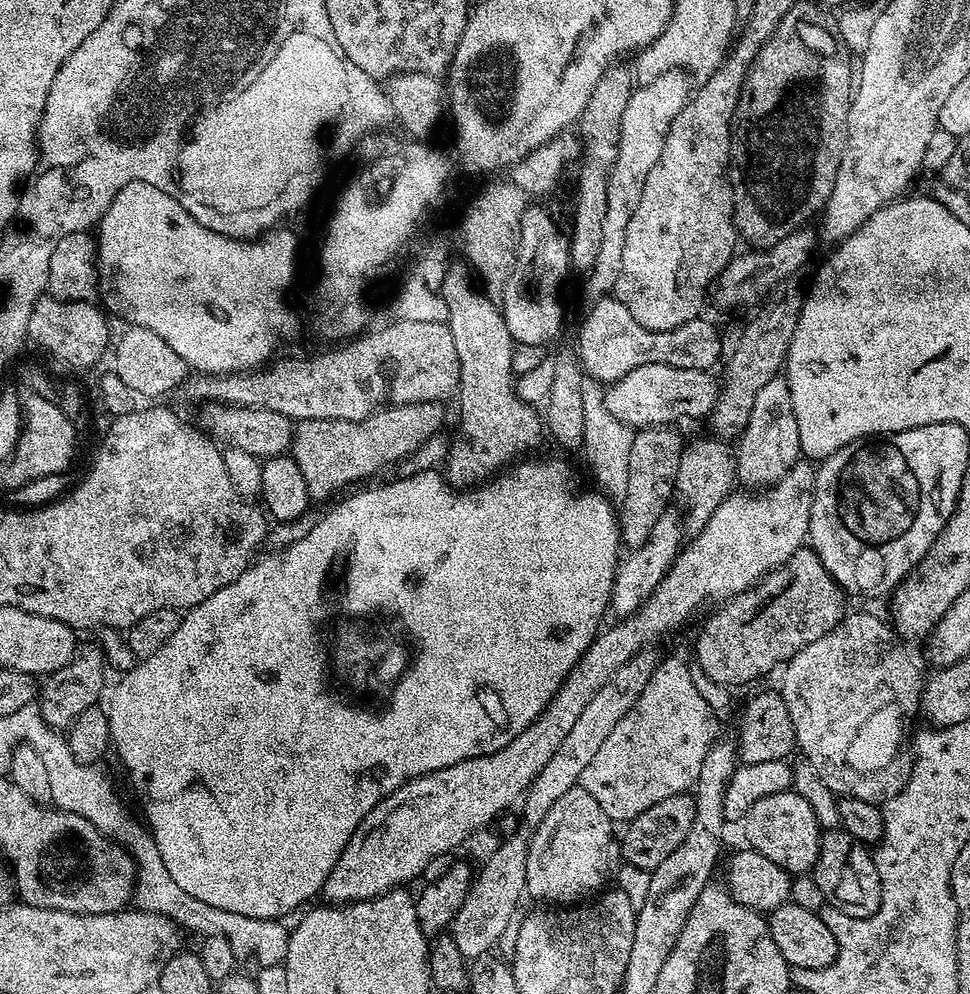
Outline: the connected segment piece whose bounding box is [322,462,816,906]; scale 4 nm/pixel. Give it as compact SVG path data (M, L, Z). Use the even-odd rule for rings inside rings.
M797 462L777 484L771 485L767 490L744 494L748 496L729 494L722 506L714 510L702 531L691 537L692 545L689 548L687 545L672 561L650 598L644 600L644 605L632 616L623 617L616 622L620 624L614 625L613 628L605 627L592 639L592 645L582 654L582 658L578 658L570 674L564 676L560 689L552 695L548 707L529 728L524 728L522 734L518 734L518 738L514 738L505 748L490 756L463 760L461 764L409 780L398 790L385 796L374 806L374 810L370 810L370 814L364 816L364 821L350 838L346 850L342 850L334 870L330 870L326 878L322 889L322 896L328 899L325 901L332 906L347 906L362 900L375 900L385 892L399 889L407 880L416 880L432 859L438 855L448 856L451 848L458 847L471 832L478 831L483 824L491 825L501 813L509 811L513 807L512 803L516 799L517 803L525 795L536 775L550 762L551 756L565 741L566 734L573 729L574 722L590 702L590 698L610 681L616 670L621 669L630 658L652 646L655 640L662 639L667 632L682 627L707 602L708 596L712 600L720 600L716 602L724 602L737 596L739 592L757 584L779 564L784 564L802 547L808 536L812 489L815 487L816 468L808 462Z

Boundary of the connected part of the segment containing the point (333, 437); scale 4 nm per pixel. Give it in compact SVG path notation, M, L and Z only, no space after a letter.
M393 404L364 420L301 420L292 434L290 456L296 460L309 493L328 496L347 484L356 484L383 468L399 465L444 424L444 412L435 404Z

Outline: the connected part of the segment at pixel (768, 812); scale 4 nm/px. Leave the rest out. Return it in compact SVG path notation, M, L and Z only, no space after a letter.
M789 790L758 798L758 802L754 802L754 806L744 817L742 827L744 836L748 839L747 847L751 851L770 858L770 862L782 866L790 874L808 874L816 867L822 829L816 823L809 802L795 791Z

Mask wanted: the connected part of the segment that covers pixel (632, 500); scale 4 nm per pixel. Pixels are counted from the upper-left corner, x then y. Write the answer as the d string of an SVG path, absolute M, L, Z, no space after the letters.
M672 426L639 429L632 437L630 468L626 474L626 494L618 502L618 531L625 549L640 548L650 538L654 522L665 511L664 499L674 492L676 471L686 444Z

